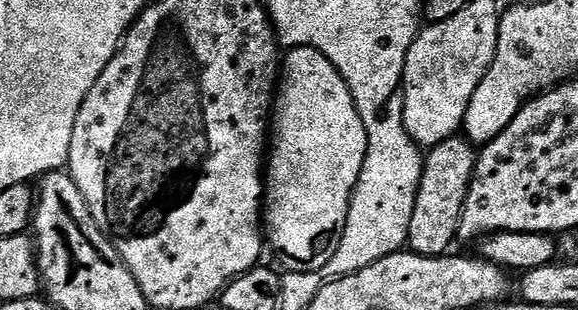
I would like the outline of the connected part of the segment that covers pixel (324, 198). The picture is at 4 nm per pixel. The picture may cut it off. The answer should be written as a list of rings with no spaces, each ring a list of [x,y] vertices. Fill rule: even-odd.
[[[296,45],[288,48],[281,61],[281,76],[277,86],[277,96],[273,101],[273,136],[269,141],[269,160],[265,165],[265,237],[270,248],[272,245],[283,256],[283,265],[287,271],[291,273],[317,273],[321,267],[325,267],[325,263],[329,263],[329,259],[333,259],[333,255],[343,238],[345,223],[351,206],[351,196],[355,190],[357,179],[361,175],[361,167],[365,163],[368,136],[368,122],[361,119],[361,115],[353,103],[353,95],[349,91],[345,79],[341,79],[337,67],[333,67],[333,63],[329,63],[329,59],[325,59],[325,55],[313,47]]]

